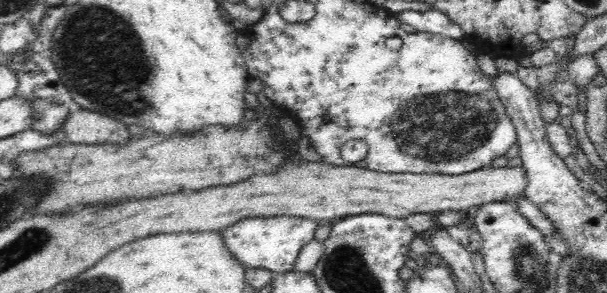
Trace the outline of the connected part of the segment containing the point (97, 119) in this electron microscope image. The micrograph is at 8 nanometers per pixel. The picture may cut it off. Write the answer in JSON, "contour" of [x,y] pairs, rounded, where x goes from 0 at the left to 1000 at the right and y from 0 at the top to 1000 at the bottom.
{"contour":[[[148,372],[120,379],[107,406],[102,447],[110,488],[209,488],[213,447],[209,427],[176,399],[170,386],[157,386]]]}

